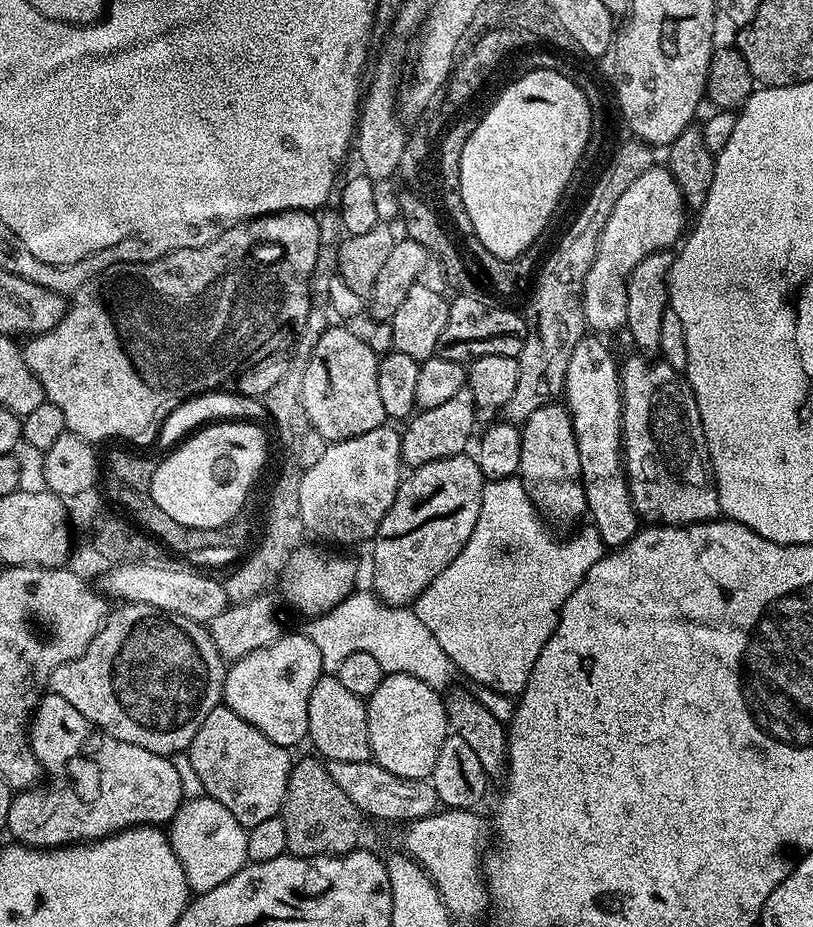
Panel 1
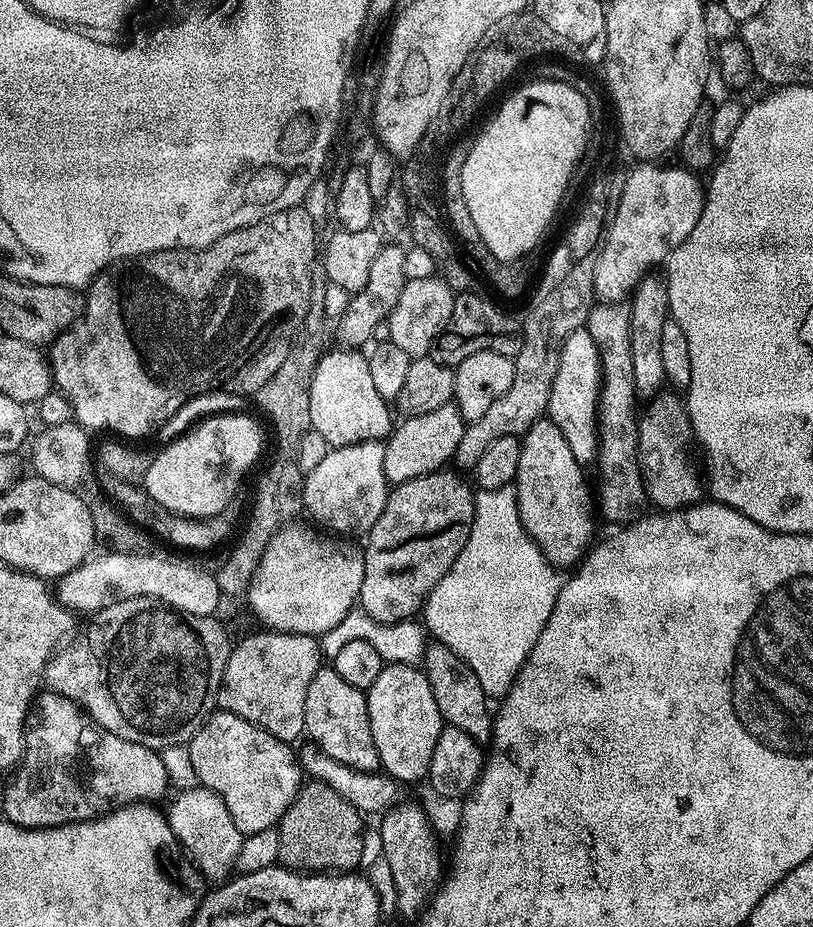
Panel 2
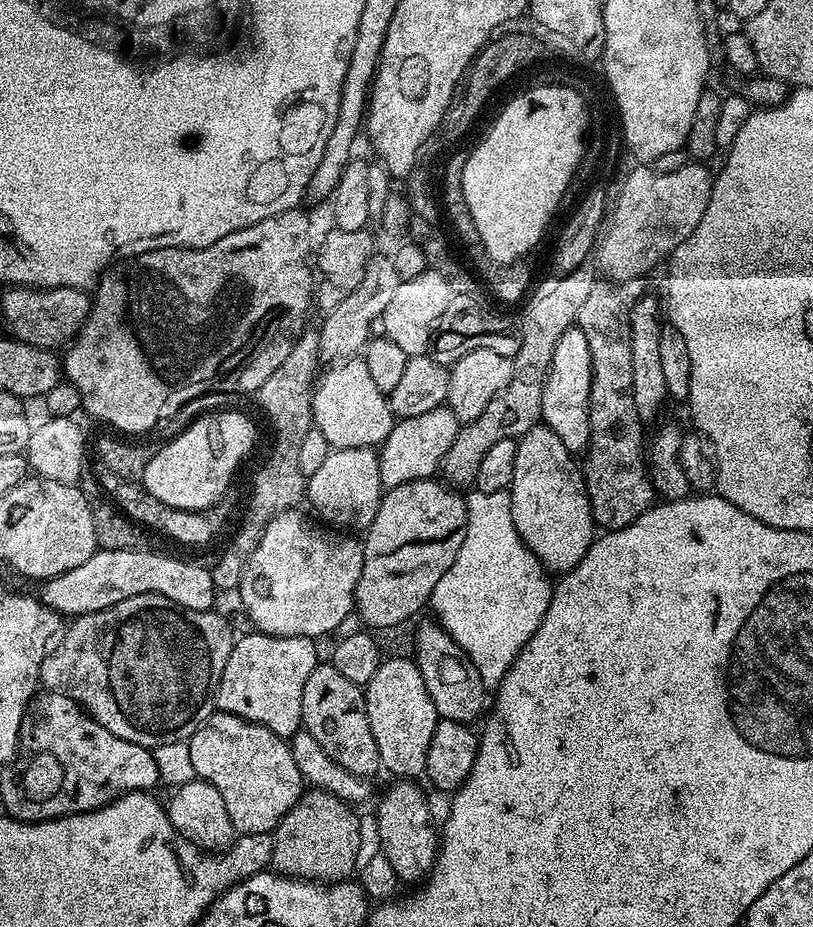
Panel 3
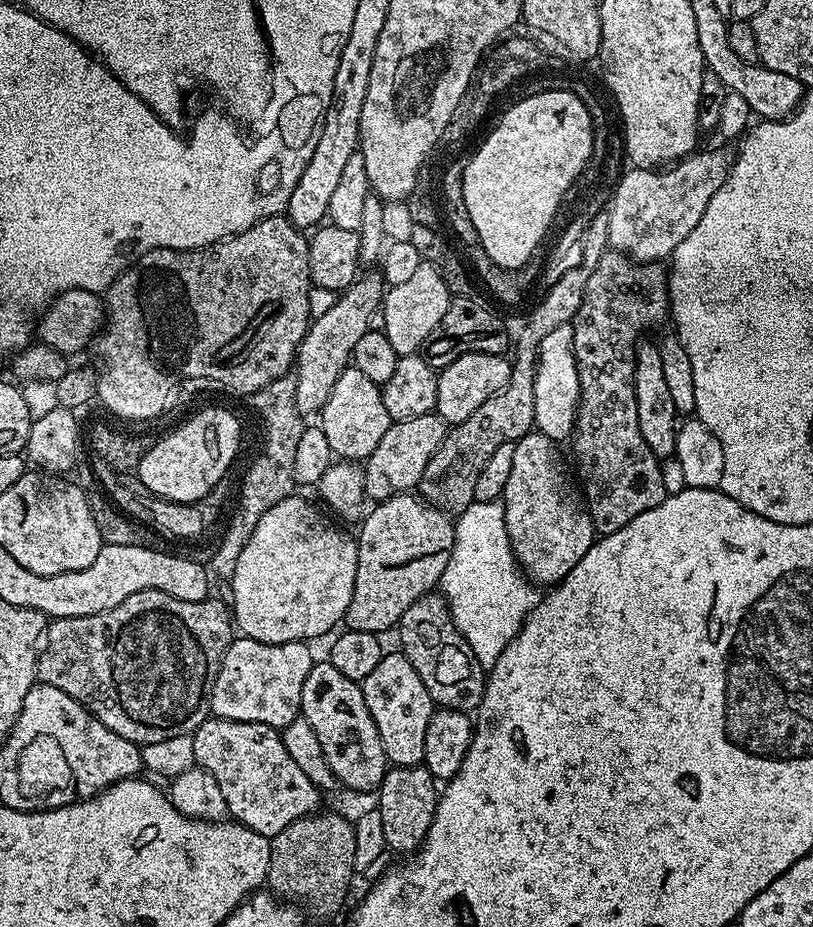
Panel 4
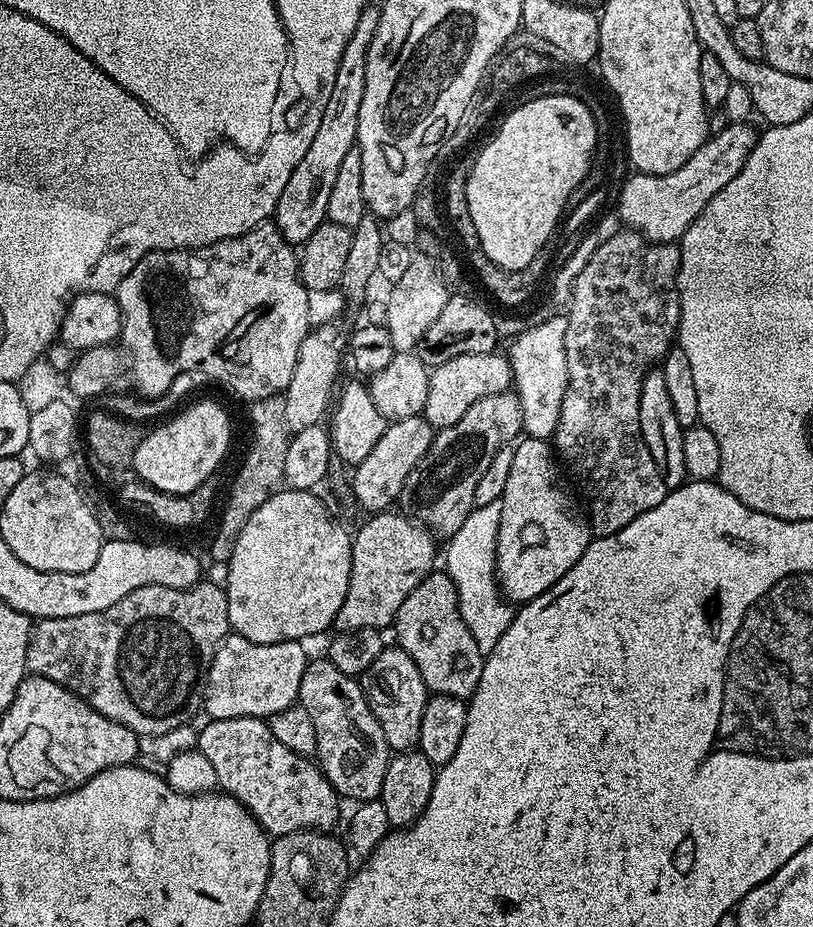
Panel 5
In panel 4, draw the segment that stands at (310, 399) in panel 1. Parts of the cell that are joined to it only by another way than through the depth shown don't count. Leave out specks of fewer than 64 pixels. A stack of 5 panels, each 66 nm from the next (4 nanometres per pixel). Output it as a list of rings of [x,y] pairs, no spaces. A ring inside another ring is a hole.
[[[347,367],[334,382],[334,390],[330,390],[330,398],[326,398],[326,406],[318,413],[318,427],[326,434],[326,442],[330,442],[333,457],[344,462],[363,462],[370,454],[374,454],[378,442],[386,435],[386,430],[394,421],[386,410],[384,393],[381,385],[370,382],[362,370]]]

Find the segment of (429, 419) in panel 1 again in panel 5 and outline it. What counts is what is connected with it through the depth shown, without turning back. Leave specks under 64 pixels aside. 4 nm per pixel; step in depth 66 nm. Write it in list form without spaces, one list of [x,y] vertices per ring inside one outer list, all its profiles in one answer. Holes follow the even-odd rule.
[[[424,415],[402,418],[389,423],[388,429],[378,438],[378,443],[374,445],[374,450],[370,450],[370,455],[362,458],[360,464],[355,465],[353,474],[350,476],[350,486],[352,482],[352,492],[356,495],[356,500],[365,508],[365,513],[375,514],[391,509],[400,499],[400,491],[410,478],[410,470],[422,462],[422,458],[430,450],[434,429],[430,421]]]

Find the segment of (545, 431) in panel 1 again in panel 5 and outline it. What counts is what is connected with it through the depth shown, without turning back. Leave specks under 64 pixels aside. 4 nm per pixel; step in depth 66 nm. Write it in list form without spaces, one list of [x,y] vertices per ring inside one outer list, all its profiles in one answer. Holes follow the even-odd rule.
[[[524,438],[516,444],[504,497],[499,501],[502,506],[502,518],[498,522],[496,543],[496,583],[503,599],[520,606],[538,598],[543,592],[550,590],[550,586],[557,584],[575,566],[578,558],[582,558],[582,554],[588,549],[588,543],[594,539],[585,509],[578,503],[575,495],[572,497],[564,489],[560,472],[562,476],[561,465],[549,441]]]

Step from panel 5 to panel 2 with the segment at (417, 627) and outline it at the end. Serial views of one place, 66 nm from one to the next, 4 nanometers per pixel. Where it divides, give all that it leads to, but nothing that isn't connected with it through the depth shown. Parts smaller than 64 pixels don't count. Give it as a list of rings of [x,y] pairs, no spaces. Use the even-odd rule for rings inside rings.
[[[434,646],[427,649],[422,661],[428,674],[430,690],[434,690],[434,702],[438,702],[438,710],[442,714],[445,725],[466,730],[470,738],[474,738],[477,744],[484,746],[492,738],[493,709],[488,709],[490,697],[482,690],[482,682],[474,678],[474,670],[458,658],[450,649],[443,646]]]

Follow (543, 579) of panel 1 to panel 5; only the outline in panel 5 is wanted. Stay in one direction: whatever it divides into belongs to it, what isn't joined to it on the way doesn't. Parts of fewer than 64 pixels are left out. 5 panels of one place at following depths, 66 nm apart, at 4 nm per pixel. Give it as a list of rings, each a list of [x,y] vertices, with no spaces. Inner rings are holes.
[[[498,500],[490,506],[476,506],[462,522],[462,527],[453,536],[447,537],[448,553],[443,553],[442,560],[446,565],[448,577],[458,590],[460,613],[474,634],[481,652],[492,651],[498,638],[506,634],[514,615],[514,608],[509,601],[502,598],[496,583],[496,543],[498,542],[498,522],[502,518],[502,506]]]

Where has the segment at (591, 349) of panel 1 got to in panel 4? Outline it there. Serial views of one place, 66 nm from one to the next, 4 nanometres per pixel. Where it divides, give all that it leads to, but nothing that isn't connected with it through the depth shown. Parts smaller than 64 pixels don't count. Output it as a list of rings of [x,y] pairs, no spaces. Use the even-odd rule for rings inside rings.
[[[571,324],[550,330],[540,343],[536,358],[536,377],[534,378],[534,428],[546,434],[546,438],[557,442],[567,441],[576,428],[576,411],[580,401],[578,366],[574,358],[574,334]]]

